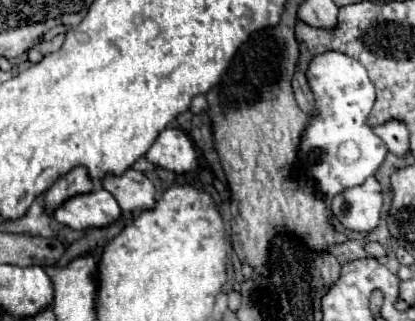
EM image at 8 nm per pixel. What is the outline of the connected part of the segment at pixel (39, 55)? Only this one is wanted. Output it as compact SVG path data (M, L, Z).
M61 33L61 35L57 35L57 37L51 39L51 41L41 41L41 43L37 43L37 45L31 47L31 51L29 51L29 61L31 61L31 63L39 63L45 55L55 53L55 51L63 45L63 41L65 41L65 35Z

